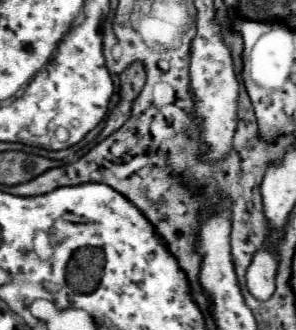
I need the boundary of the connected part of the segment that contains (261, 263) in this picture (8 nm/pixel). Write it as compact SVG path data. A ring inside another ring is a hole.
M267 249L255 253L253 263L247 269L249 293L261 301L269 299L275 291L275 273L277 273L277 257Z

